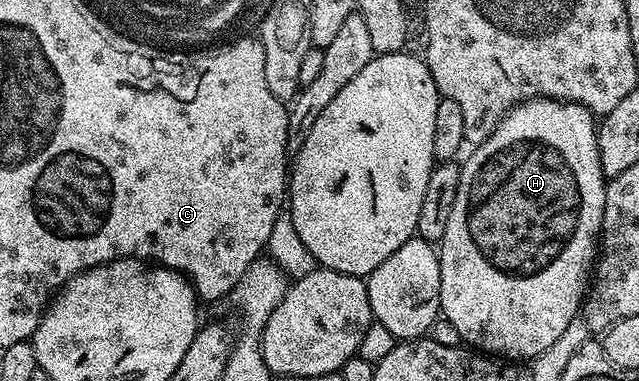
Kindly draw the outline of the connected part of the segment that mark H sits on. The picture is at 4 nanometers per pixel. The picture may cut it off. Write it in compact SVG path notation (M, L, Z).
M524 100L516 104L495 126L495 130L472 149L473 153L460 165L461 174L458 189L455 193L455 204L451 209L451 219L447 222L447 230L439 242L441 257L441 311L440 315L459 330L462 341L470 349L494 358L504 358L509 362L529 362L533 357L543 354L547 346L553 345L563 334L572 320L578 319L585 293L591 283L591 269L599 252L601 219L605 209L605 186L607 177L603 174L599 162L599 146L597 145L598 125L589 109L581 104L562 102L560 100Z

